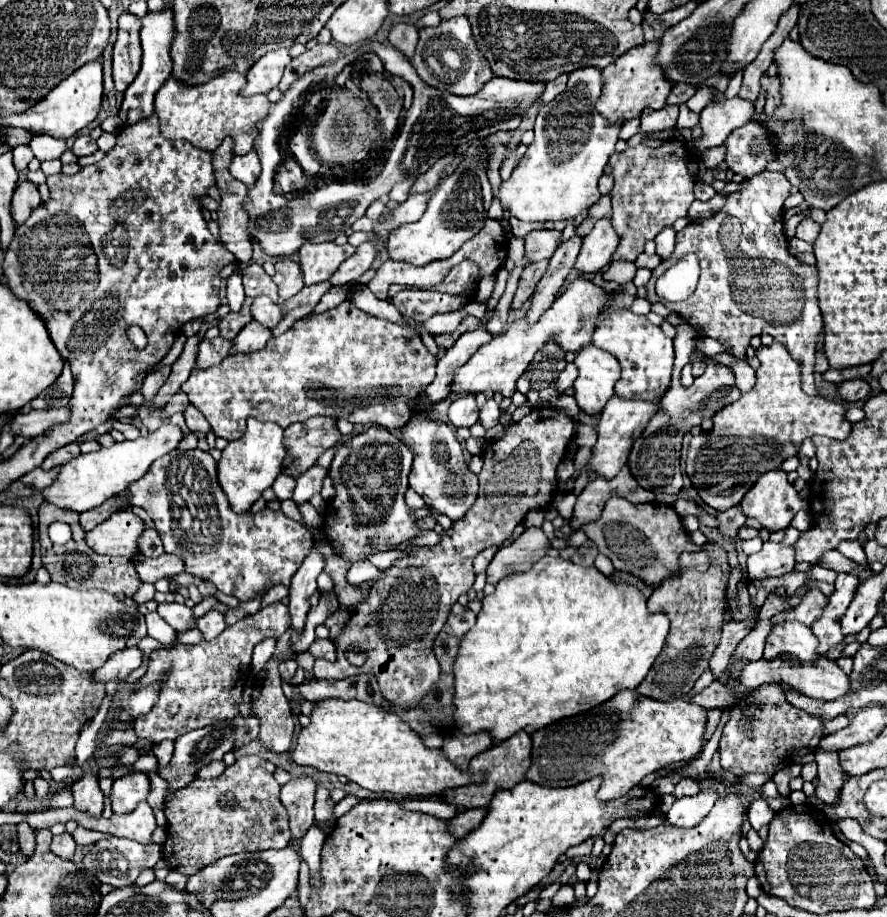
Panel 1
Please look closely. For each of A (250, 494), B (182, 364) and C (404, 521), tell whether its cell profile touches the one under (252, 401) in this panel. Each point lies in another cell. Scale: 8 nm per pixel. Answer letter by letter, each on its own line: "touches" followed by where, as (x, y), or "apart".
A: touches (257, 420)
B: touches (187, 378)
C: touches (381, 426)

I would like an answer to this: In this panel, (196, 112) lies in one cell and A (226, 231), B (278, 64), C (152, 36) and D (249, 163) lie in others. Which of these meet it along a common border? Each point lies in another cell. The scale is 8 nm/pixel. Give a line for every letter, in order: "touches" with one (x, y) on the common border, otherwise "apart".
A: touches (221, 143)
B: touches (252, 94)
C: touches (156, 92)
D: touches (243, 154)

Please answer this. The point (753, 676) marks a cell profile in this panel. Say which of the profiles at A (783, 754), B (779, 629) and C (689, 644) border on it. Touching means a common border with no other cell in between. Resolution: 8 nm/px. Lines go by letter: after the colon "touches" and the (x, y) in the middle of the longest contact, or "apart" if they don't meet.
A: touches (767, 683)
B: touches (791, 657)
C: apart

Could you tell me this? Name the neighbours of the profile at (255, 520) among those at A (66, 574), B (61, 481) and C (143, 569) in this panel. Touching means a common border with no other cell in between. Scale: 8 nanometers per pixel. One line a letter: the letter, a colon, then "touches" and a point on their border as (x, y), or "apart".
A: touches (81, 524)
B: touches (148, 468)
C: touches (177, 557)

